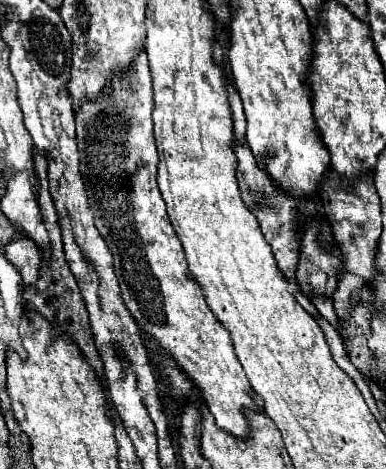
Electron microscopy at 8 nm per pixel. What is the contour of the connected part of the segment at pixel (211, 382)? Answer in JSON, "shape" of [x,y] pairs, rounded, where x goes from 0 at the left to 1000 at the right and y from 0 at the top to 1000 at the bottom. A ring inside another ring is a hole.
{"shape":[[[376,104],[345,126],[329,156],[293,164],[293,181],[262,215],[220,215],[194,237],[205,360],[231,437],[251,493],[293,539],[313,638],[339,676],[443,753],[474,795],[516,825],[562,906],[614,932],[635,932],[645,906],[624,868],[671,872],[645,842],[650,821],[609,761],[593,706],[531,650],[526,616],[484,574],[469,514],[427,450],[427,429],[402,386],[407,318],[391,237],[396,186]]]}

